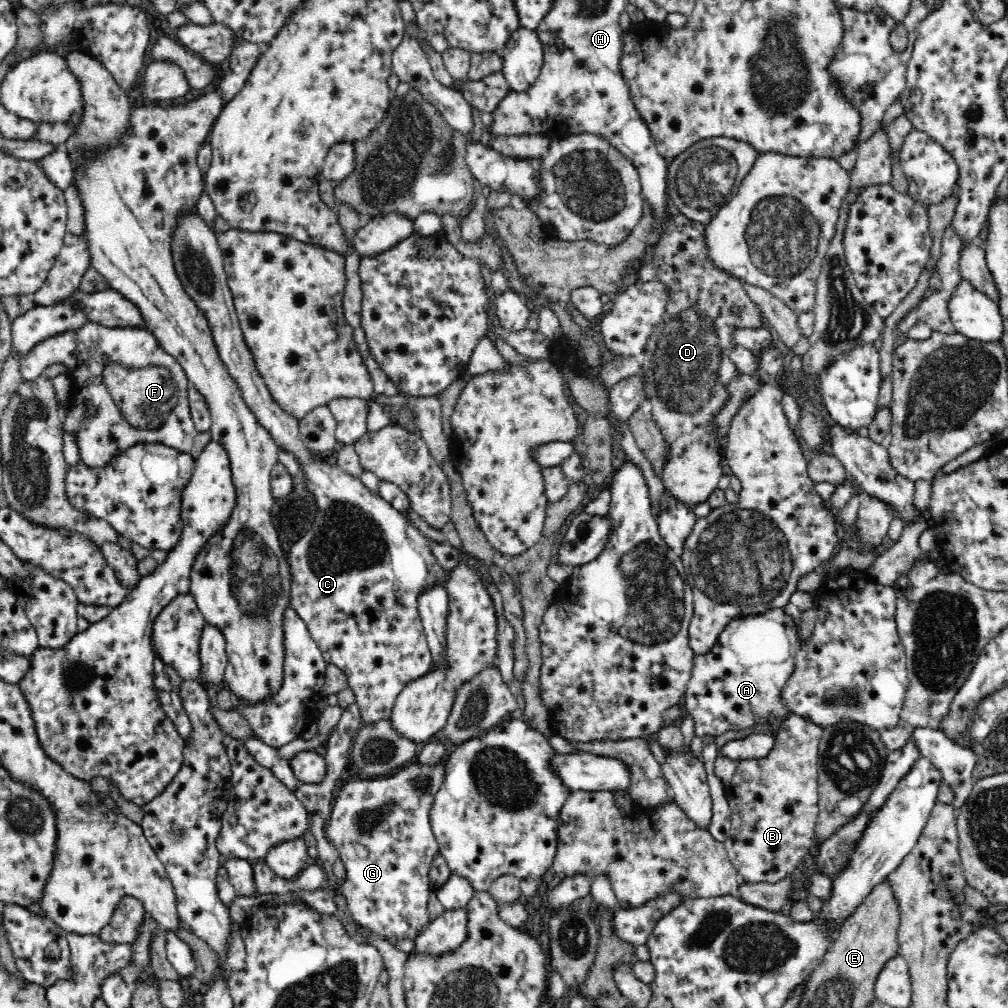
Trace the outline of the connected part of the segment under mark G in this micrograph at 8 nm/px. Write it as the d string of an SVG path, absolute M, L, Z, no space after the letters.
M448 741L446 752L433 763L414 762L404 768L400 767L398 772L388 778L348 782L338 790L338 796L333 798L334 807L325 822L325 838L330 845L336 846L347 871L346 878L337 882L353 921L387 939L392 945L414 938L430 924L428 898L432 887L428 874L432 860L439 852L430 810L434 806L434 796L444 782L447 756L454 749L455 744Z

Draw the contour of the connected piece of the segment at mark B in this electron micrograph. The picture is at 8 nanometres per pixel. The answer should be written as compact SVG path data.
M791 714L773 730L774 748L770 754L764 758L740 759L732 778L726 782L724 792L731 808L731 832L723 844L743 883L778 883L789 879L802 858L814 850L819 813L817 762L822 731L823 728L810 717Z

